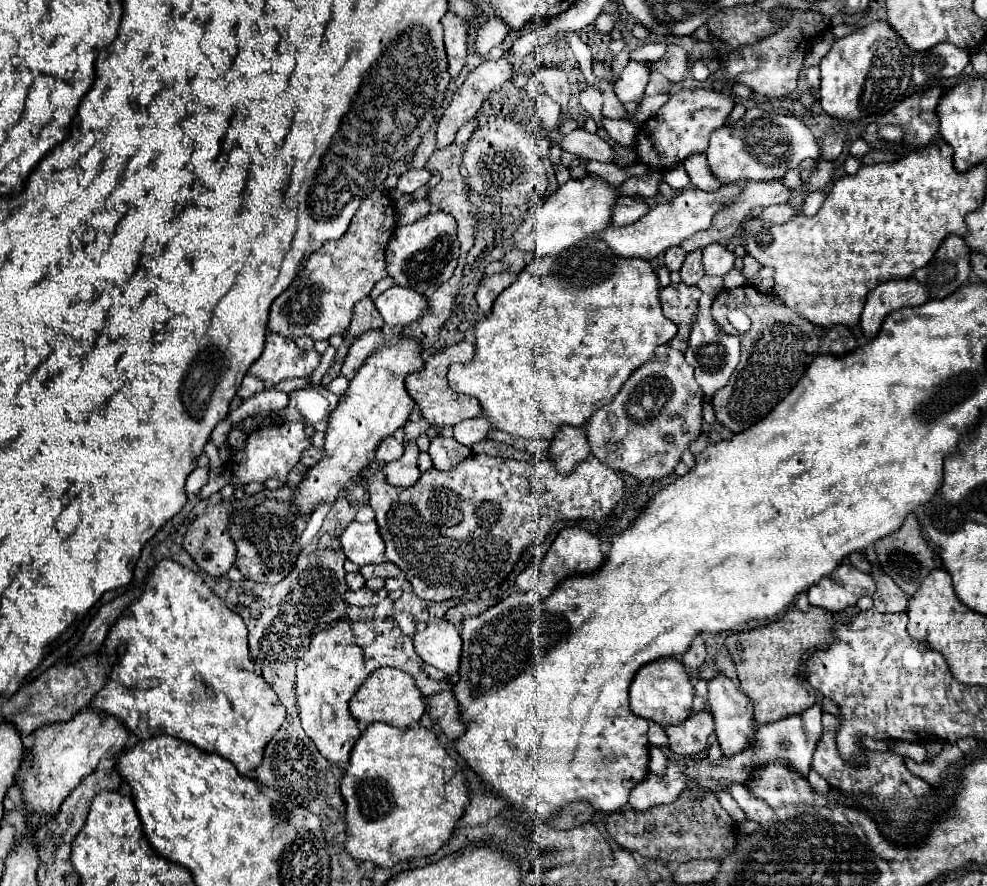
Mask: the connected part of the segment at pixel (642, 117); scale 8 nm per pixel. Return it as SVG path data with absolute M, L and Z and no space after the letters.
M658 94L658 96L644 96L642 98L642 106L640 106L640 112L636 112L634 116L626 116L628 120L634 120L638 124L644 124L648 118L652 118L666 102L668 102L670 94Z

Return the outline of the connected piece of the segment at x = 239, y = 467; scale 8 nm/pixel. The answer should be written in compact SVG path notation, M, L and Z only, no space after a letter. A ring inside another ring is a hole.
M280 422L276 426L264 426L258 432L252 432L246 440L246 448L240 452L232 452L232 462L226 466L232 474L234 486L246 486L252 482L266 482L268 478L278 478L286 482L288 472L300 462L300 456L306 448L310 448L312 440L306 436L304 426L300 422Z

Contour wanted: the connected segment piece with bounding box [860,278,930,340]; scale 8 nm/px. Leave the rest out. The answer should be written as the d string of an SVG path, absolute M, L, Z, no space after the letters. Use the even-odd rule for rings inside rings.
M894 278L882 282L866 296L866 306L860 320L864 336L872 340L890 312L906 306L922 306L928 300L930 300L928 290L914 278Z

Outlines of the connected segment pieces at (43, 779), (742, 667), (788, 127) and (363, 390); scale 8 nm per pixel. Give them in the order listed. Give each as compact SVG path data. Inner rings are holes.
M86 706L68 722L56 722L38 728L34 736L36 742L22 762L18 786L22 790L24 808L40 824L44 824L60 808L62 800L78 786L78 782L84 776L92 774L92 770L96 770L102 758L112 758L126 746L130 732L114 716L106 712L96 712Z
M810 606L806 612L792 608L776 622L748 632L734 632L726 638L726 648L732 654L738 670L740 690L754 704L754 720L758 724L800 714L818 700L818 692L804 678L802 662L812 648L828 648L834 624L850 618L852 610L840 612L836 616L824 608L814 606Z
M752 108L734 126L722 126L710 136L712 150L706 150L708 168L722 184L742 182L742 180L782 180L786 170L800 166L802 160L816 160L820 150L814 134L808 126L790 114L768 112L762 108Z
M402 338L392 348L380 348L366 358L364 366L350 380L348 390L340 396L336 410L328 418L328 428L324 430L324 456L312 468L308 468L304 480L296 486L292 504L304 516L312 514L320 504L334 502L340 492L362 474L362 470L372 462L376 446L402 428L414 408L414 400L406 392L404 380L412 372L420 370L420 342L412 338Z

